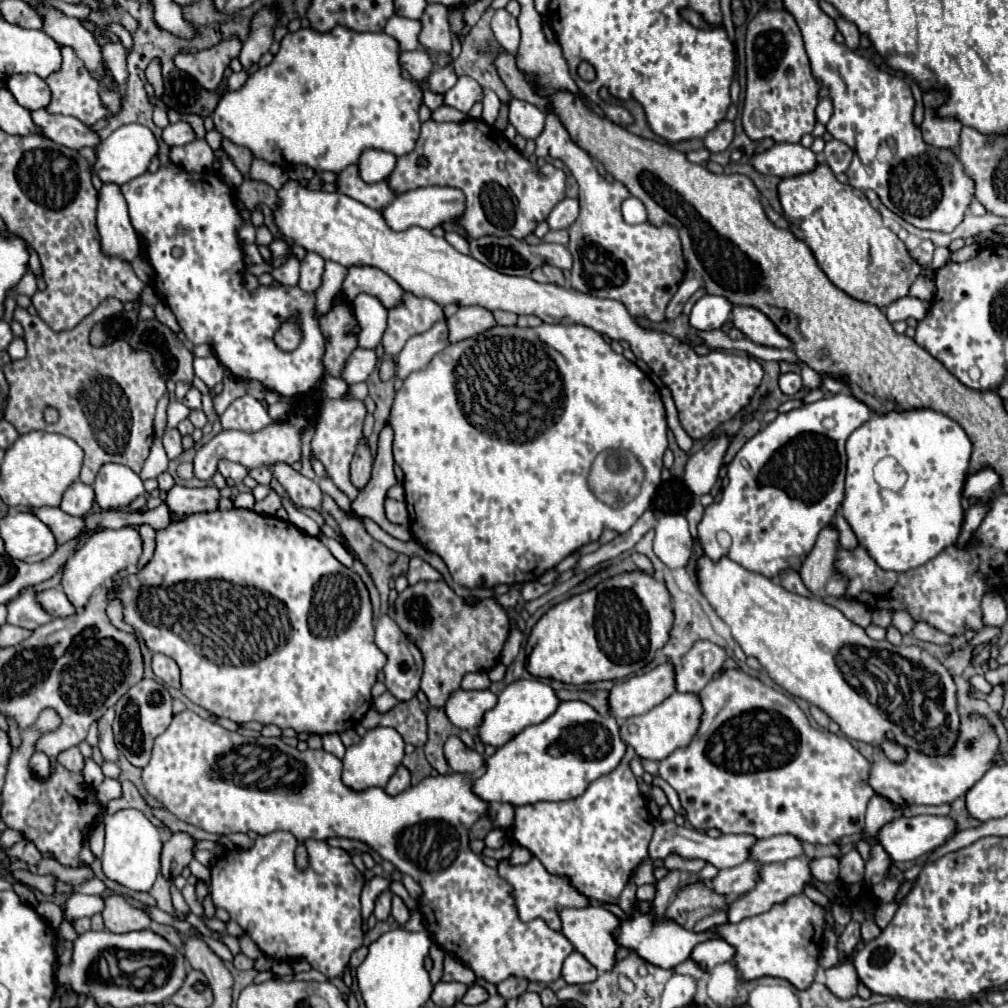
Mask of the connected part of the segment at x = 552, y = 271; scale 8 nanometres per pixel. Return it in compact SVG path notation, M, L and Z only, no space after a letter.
M540 266L532 272L532 280L536 282L548 282L548 284L556 284L556 286L566 286L566 280L564 280L564 274L560 268L554 268L554 266Z

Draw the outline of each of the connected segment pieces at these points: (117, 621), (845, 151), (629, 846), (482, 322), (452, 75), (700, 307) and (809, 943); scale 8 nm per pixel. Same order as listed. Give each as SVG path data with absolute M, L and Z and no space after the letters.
M114 598L114 600L111 600L108 603L107 606L107 615L111 621L111 623L119 630L125 631L125 632L133 632L133 628L131 626L128 626L124 622L123 618L123 612L122 612L122 605L120 600L118 598Z
M840 140L826 142L824 152L822 152L822 160L832 168L834 174L846 172L846 168L852 162L852 156L854 156L854 150L850 146L846 146L844 142L840 142Z
M628 750L620 766L612 770L612 774L606 774L604 778L598 778L596 782L592 782L588 790L578 798L562 800L562 802L536 802L536 804L516 808L516 820L510 830L512 838L520 846L526 846L544 864L548 872L568 876L574 888L592 900L600 900L600 902L618 900L620 892L630 880L632 870L648 854L648 844L654 834L654 822L648 812L648 802L646 798L642 798L636 776L628 768L628 762L632 758L634 758L634 752Z
M462 306L446 322L448 322L448 330L450 330L450 342L460 342L460 340L472 338L472 336L482 334L484 330L490 330L492 326L496 326L492 312L482 306L468 306L468 308Z
M452 66L436 68L436 70L432 72L430 80L428 80L428 88L430 88L432 92L444 94L444 92L448 92L448 90L456 84L456 80L458 80L458 76L456 76L456 72L454 72Z
M706 294L694 304L694 310L690 314L690 326L694 326L696 330L722 328L722 324L730 318L732 308L734 306L726 298Z
M798 894L784 904L776 904L770 912L744 918L738 924L714 926L728 944L736 948L734 968L742 980L754 980L760 976L778 976L804 990L814 982L818 966L818 950L824 932L824 908L816 906L808 896Z

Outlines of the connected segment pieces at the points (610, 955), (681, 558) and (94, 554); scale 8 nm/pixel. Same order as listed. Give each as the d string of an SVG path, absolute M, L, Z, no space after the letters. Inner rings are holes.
M588 906L588 908L568 908L560 912L562 918L562 934L572 942L572 946L588 958L598 972L608 972L616 966L616 950L620 944L614 938L614 932L620 928L620 920L602 906Z
M682 514L659 516L654 536L654 552L668 568L682 568L692 554L693 539Z
M124 526L120 530L100 530L96 534L92 534L66 562L66 570L62 574L62 590L66 592L68 600L76 606L82 608L90 594L102 584L106 586L114 574L128 570L132 566L138 564L142 556L142 538L138 528L134 526Z

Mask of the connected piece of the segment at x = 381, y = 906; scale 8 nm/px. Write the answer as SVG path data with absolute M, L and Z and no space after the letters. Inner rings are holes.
M386 890L380 894L380 898L376 900L376 908L374 908L374 916L376 920L386 920L390 916L390 898L392 898L392 892Z

